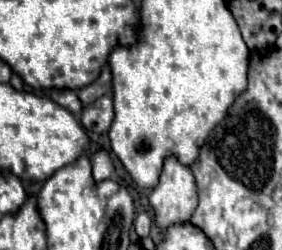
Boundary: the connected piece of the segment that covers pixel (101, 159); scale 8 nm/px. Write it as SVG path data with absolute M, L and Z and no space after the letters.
M98 151L94 155L90 155L92 159L92 171L94 171L94 179L102 181L114 175L114 161L110 159L110 155L106 151Z

